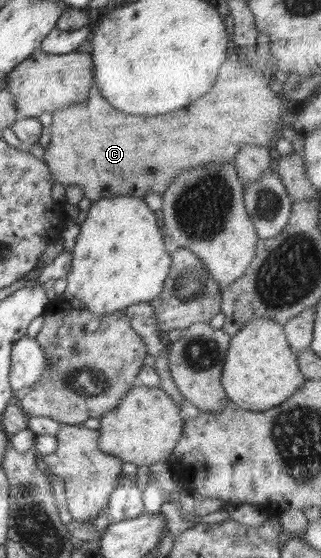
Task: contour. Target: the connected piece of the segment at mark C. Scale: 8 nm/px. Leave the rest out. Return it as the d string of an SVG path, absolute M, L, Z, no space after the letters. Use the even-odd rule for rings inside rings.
M230 60L228 64L224 62L222 68L219 68L216 84L210 87L206 96L201 96L196 102L176 112L162 116L130 116L118 112L100 94L96 81L92 80L86 104L72 105L53 113L52 137L42 160L47 163L54 183L59 182L64 187L78 184L84 193L83 198L90 201L132 194L143 197L154 192L161 195L172 184L172 178L176 178L183 170L208 163L232 163L235 154L243 146L258 145L269 148L279 135L280 128L289 124L296 103L280 97L279 87L274 86L271 78L264 76L256 64L254 68L258 70L252 70L246 60L242 60L240 64L236 64L234 60ZM230 64L234 64L230 70L230 76L234 76L234 80L226 80L226 68Z

